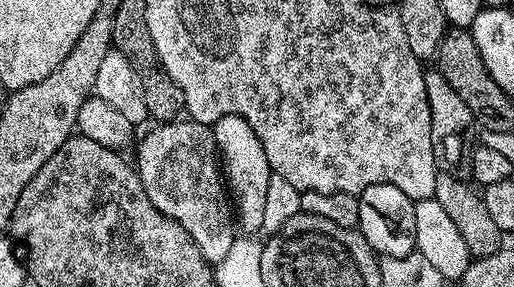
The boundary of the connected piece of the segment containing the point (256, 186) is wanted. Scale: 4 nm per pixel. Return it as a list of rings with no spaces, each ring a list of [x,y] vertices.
[[[228,115],[212,124],[213,136],[217,142],[219,162],[231,192],[231,203],[235,208],[235,219],[240,230],[245,233],[257,233],[263,225],[263,213],[267,201],[267,181],[270,177],[267,153],[263,153],[263,144],[255,137],[255,129],[238,115]]]

